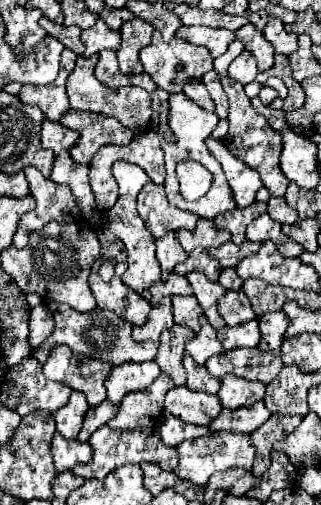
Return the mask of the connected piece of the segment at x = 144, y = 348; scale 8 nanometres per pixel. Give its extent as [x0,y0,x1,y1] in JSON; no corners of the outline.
[34,302,158,366]

